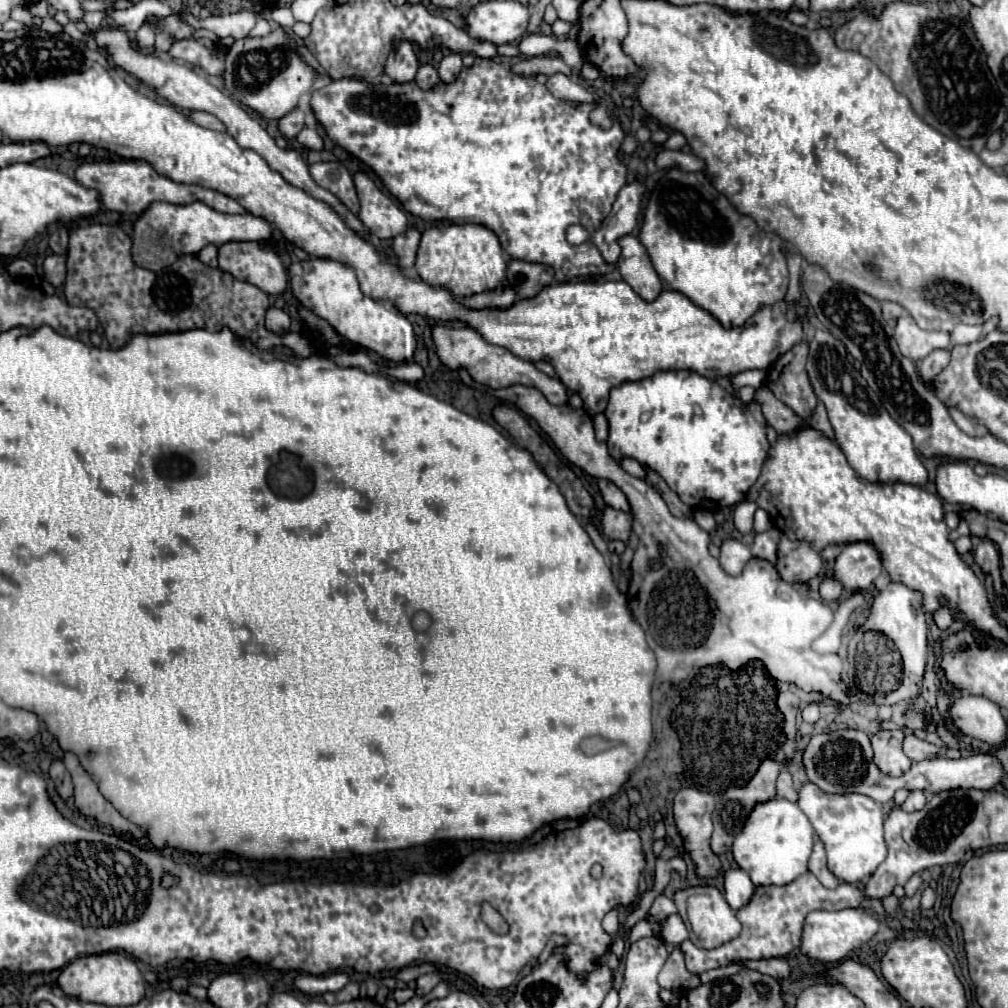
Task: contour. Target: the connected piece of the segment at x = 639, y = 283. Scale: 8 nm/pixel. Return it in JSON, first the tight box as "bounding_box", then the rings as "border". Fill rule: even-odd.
{"bounding_box":[617,235,665,299],"border":[[[633,235],[619,239],[619,245],[621,257],[617,261],[617,267],[621,277],[633,287],[633,291],[637,291],[637,295],[641,295],[641,299],[657,299],[657,295],[661,295],[665,287],[655,273],[645,247]]]}

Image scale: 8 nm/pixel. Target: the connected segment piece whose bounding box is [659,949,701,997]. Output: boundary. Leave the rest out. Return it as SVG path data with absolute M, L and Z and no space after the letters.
M675 949L659 973L659 985L663 989L673 991L677 997L685 997L691 989L701 985L701 979L699 975L693 975L687 971L683 953Z

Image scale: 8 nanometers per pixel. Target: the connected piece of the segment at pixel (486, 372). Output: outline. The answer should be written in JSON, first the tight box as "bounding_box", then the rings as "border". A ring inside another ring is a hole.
{"bounding_box":[431,325,567,405],"border":[[[433,325],[431,337],[433,337],[433,343],[435,343],[435,349],[437,349],[441,363],[447,365],[449,369],[461,369],[461,367],[467,369],[477,383],[489,385],[493,389],[509,387],[515,383],[529,385],[529,387],[537,387],[545,395],[545,399],[549,399],[549,403],[553,403],[553,405],[567,403],[567,389],[559,379],[547,377],[545,373],[537,371],[531,361],[515,357],[509,349],[487,343],[477,331],[473,331],[469,327],[453,329],[453,327],[445,327],[445,325]]]}

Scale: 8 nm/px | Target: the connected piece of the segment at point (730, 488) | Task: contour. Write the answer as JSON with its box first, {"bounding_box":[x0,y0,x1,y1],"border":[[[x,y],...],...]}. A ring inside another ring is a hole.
{"bounding_box":[605,371,769,511],"border":[[[657,371],[651,377],[625,381],[613,387],[605,417],[609,421],[607,447],[611,457],[617,463],[623,457],[631,457],[641,465],[647,465],[665,479],[683,503],[695,507],[695,511],[719,511],[743,501],[747,491],[759,479],[769,451],[769,423],[761,411],[761,403],[749,401],[745,405],[739,397],[727,393],[723,387],[695,371]]]}

